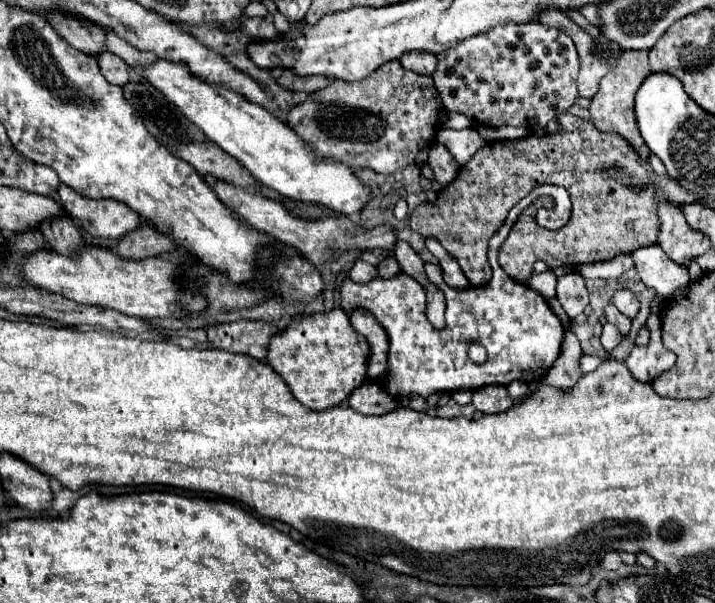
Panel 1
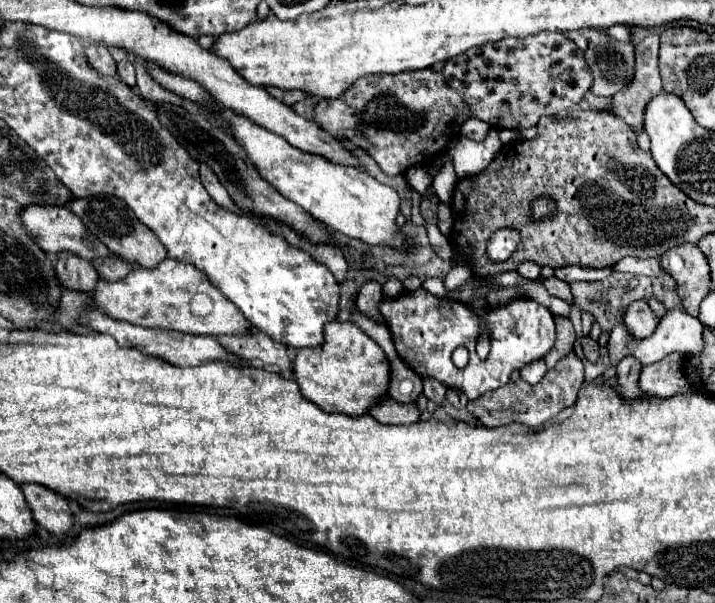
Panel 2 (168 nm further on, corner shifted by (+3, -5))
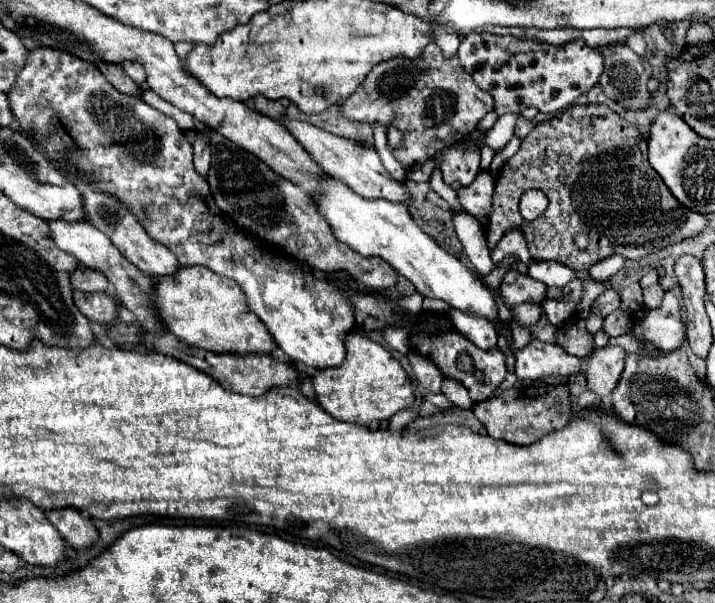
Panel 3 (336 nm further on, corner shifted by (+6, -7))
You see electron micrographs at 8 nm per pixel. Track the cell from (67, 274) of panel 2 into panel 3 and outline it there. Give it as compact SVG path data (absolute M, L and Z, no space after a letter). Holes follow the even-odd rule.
M75 292L75 306L99 324L109 324L117 316L117 304L105 292Z

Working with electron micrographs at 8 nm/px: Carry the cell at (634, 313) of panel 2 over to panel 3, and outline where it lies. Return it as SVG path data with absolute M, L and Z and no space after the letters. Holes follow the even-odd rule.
M667 292L659 308L643 312L643 318L635 322L633 334L661 350L679 348L685 340L685 322L681 320L681 304L677 296Z

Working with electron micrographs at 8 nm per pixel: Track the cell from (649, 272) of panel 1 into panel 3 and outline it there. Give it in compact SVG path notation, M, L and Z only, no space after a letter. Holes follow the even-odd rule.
M611 256L611 258L601 260L601 262L597 262L595 266L591 266L591 268L589 268L589 276L591 276L593 280L607 280L607 278L611 278L613 274L617 274L623 266L625 266L625 258L621 258L621 256Z

